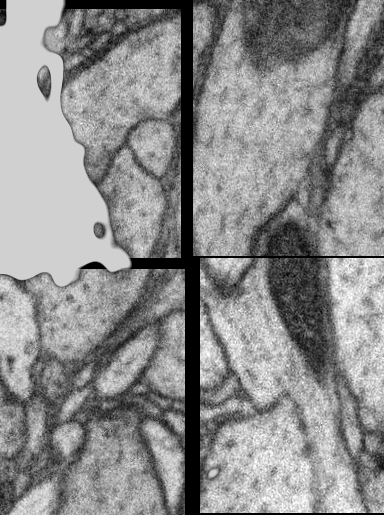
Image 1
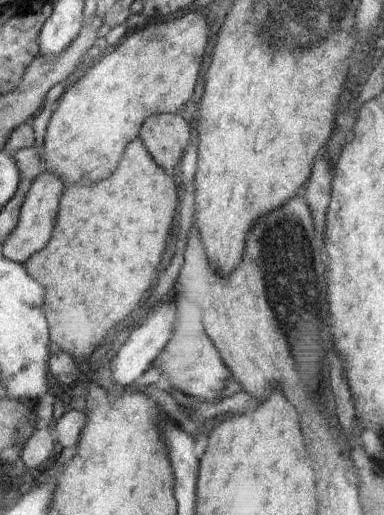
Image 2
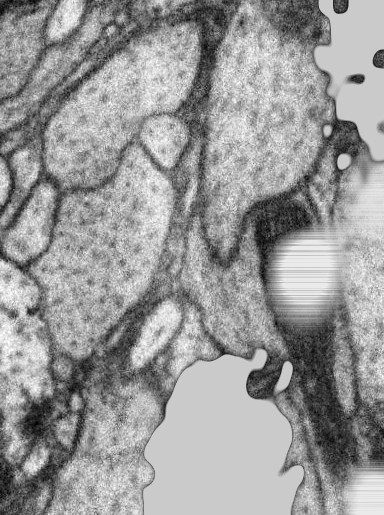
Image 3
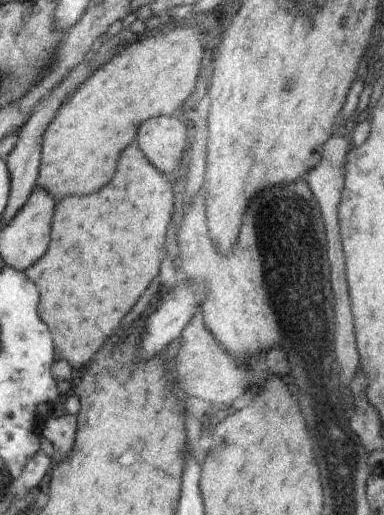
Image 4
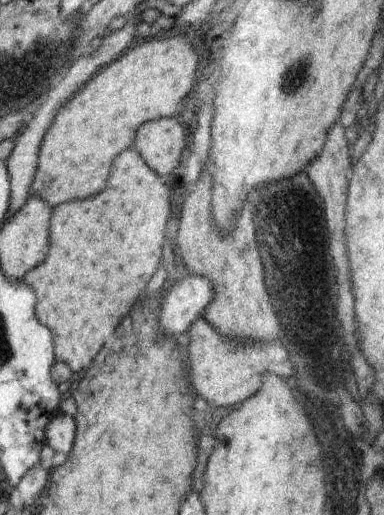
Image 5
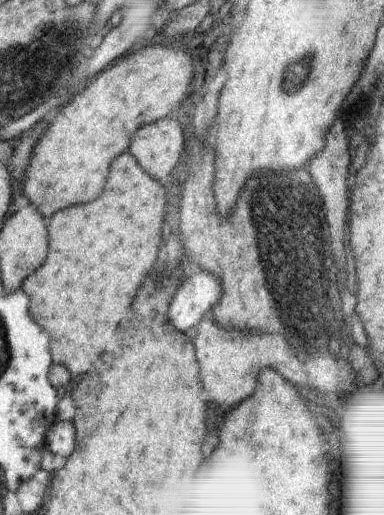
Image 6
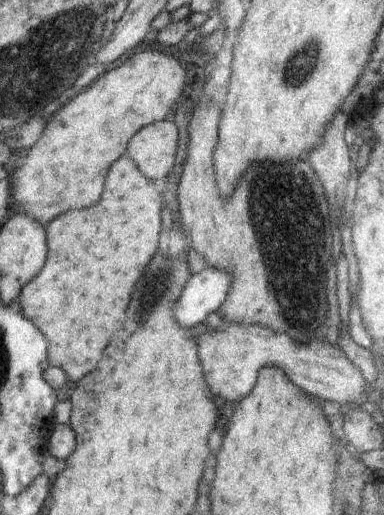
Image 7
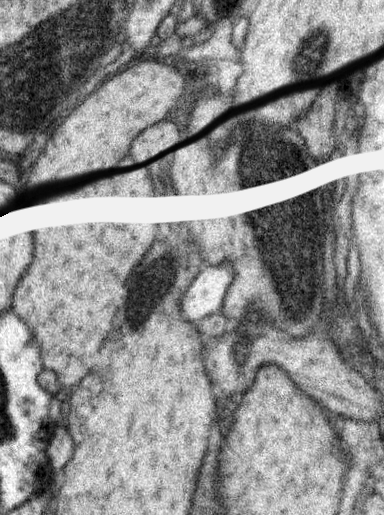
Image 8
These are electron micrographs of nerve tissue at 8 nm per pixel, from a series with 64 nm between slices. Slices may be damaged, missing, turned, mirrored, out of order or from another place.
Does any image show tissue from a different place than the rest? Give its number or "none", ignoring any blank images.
none

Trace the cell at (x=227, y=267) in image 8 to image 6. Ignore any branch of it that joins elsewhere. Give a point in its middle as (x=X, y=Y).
(x=199, y=293)

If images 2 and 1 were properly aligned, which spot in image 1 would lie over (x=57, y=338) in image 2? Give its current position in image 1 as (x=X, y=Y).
(x=49, y=349)

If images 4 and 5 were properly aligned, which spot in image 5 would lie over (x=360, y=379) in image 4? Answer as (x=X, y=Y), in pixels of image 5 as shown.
(x=360, y=379)

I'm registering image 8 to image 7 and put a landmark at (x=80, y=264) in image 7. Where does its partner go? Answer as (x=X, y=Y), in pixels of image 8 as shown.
(x=73, y=257)

